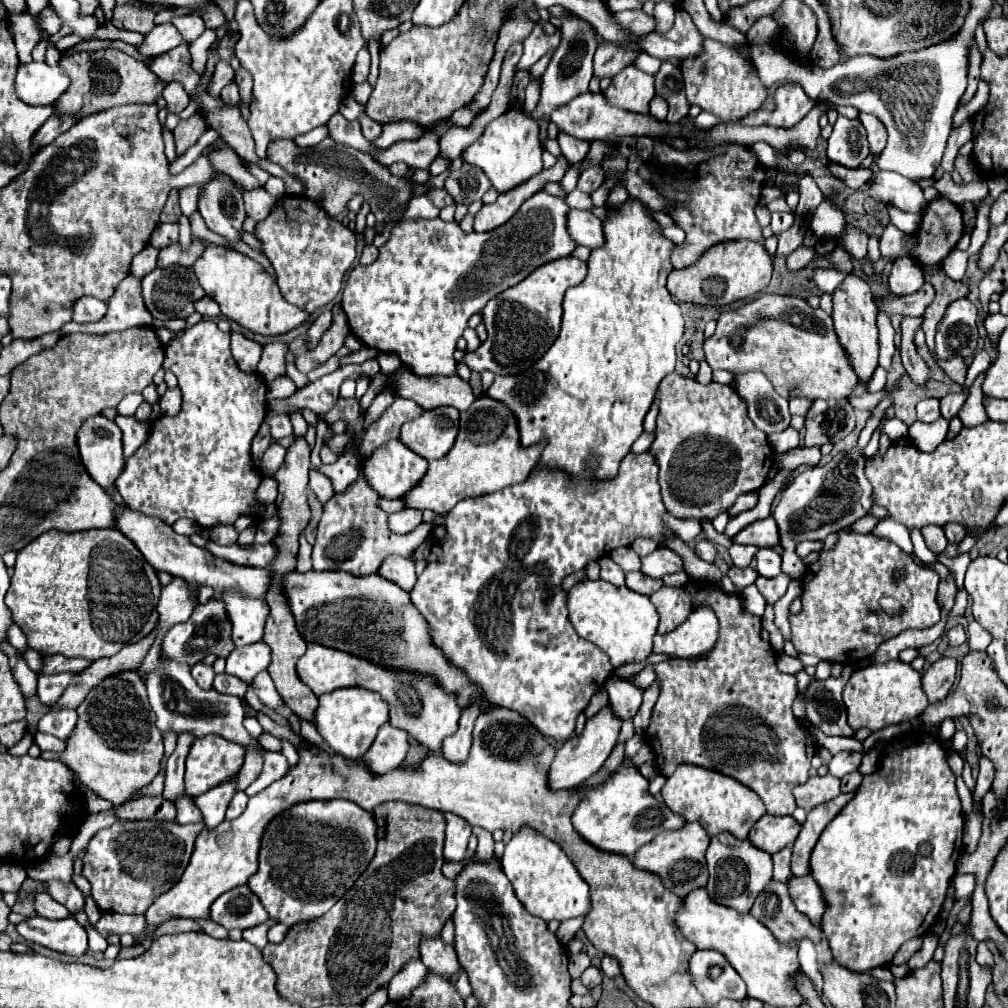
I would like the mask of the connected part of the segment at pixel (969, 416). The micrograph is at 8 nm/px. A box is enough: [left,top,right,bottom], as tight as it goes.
[957,371,987,425]

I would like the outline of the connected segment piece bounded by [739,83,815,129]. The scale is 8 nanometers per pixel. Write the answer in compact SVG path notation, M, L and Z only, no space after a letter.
M791 83L791 85L783 85L775 91L775 109L767 111L758 109L741 119L741 125L751 125L751 127L759 127L759 125L771 125L771 127L781 127L781 129L789 129L793 125L797 125L813 107L815 101L811 101L805 91L801 89L801 85Z

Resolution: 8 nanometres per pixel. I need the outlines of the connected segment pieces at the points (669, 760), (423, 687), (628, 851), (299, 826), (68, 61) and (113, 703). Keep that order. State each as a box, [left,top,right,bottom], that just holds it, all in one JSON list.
[[647,581,817,815],[295,643,461,753],[571,767,683,857],[247,801,377,927],[55,47,165,117],[57,671,163,805]]

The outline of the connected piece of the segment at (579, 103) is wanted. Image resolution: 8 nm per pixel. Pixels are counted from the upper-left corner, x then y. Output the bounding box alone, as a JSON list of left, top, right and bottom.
[551,91,681,141]

